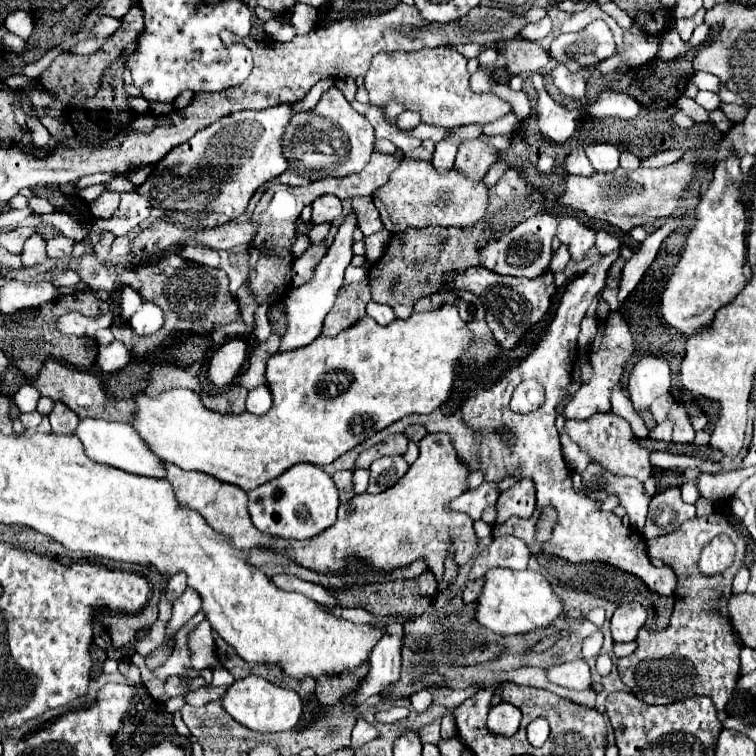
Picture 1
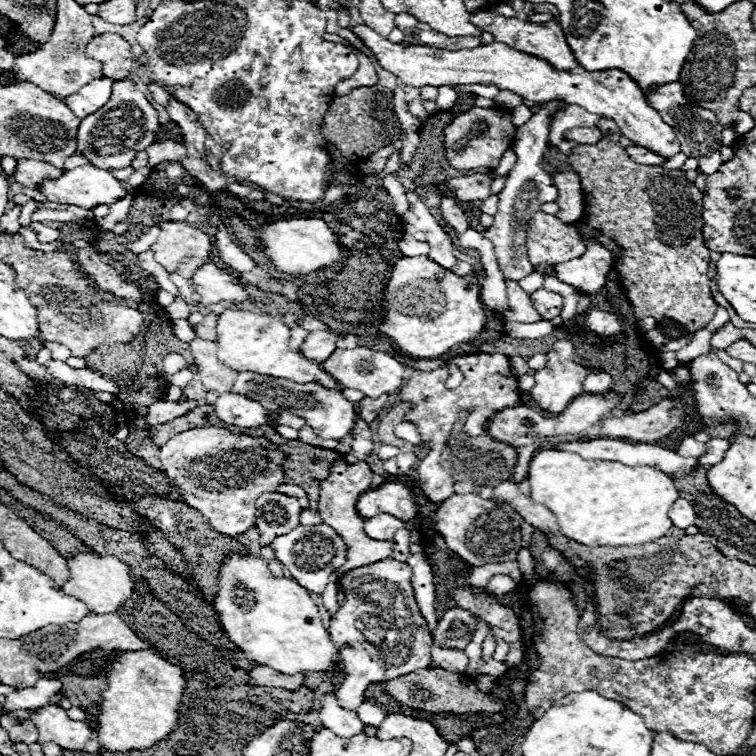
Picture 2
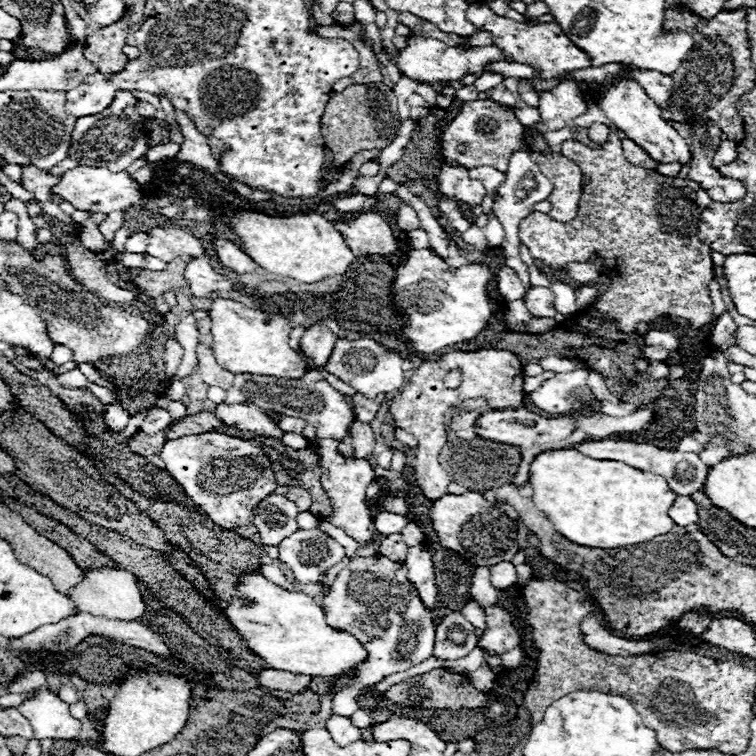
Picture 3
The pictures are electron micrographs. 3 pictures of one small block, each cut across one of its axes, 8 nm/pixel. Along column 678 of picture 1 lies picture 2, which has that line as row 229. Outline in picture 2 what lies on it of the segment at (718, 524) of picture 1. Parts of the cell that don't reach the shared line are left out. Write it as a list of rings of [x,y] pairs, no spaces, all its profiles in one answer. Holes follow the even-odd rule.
[[[602,118],[598,128],[602,130],[598,144],[577,145],[569,156],[586,192],[584,224],[566,224],[556,216],[536,212],[526,232],[530,262],[554,266],[580,258],[586,252],[586,238],[594,238],[612,252],[622,292],[636,320],[652,316],[657,322],[670,319],[690,332],[702,330],[716,312],[708,286],[710,250],[702,238],[702,192],[686,178],[684,170],[670,172],[662,166],[632,162],[618,142],[622,132],[614,120]]]

